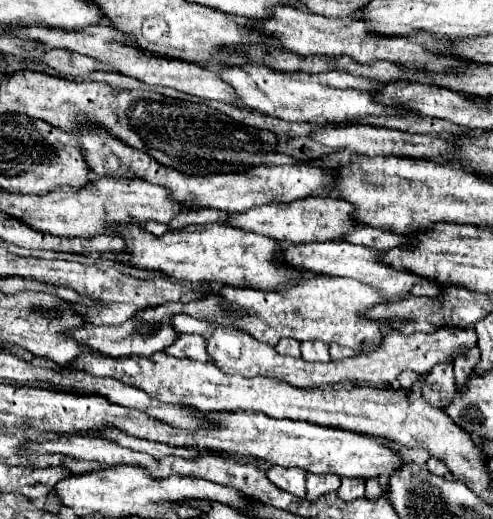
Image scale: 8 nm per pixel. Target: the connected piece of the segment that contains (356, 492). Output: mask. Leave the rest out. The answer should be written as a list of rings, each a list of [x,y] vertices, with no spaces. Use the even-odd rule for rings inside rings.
[[[342,478],[342,486],[338,488],[338,496],[344,502],[362,498],[364,496],[364,478]]]

